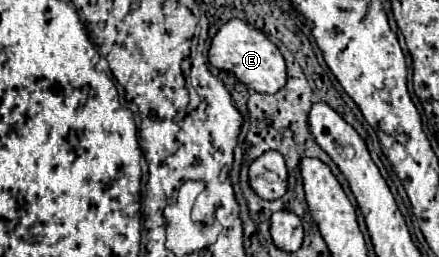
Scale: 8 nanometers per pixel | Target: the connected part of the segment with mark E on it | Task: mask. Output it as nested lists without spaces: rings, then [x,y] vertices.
[[[234,18],[218,30],[218,34],[212,38],[208,58],[212,66],[220,70],[230,70],[242,84],[246,84],[256,92],[274,94],[286,84],[286,62],[280,50],[264,32],[252,28],[244,20]]]

